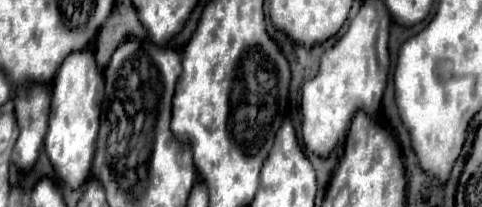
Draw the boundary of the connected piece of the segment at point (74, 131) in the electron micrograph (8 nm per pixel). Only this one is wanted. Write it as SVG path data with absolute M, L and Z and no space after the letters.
M84 48L70 54L66 62L62 62L52 80L52 106L48 118L48 134L44 140L46 154L54 164L56 174L70 188L84 184L90 174L102 98L104 98L104 78L96 64L94 52L90 48Z

